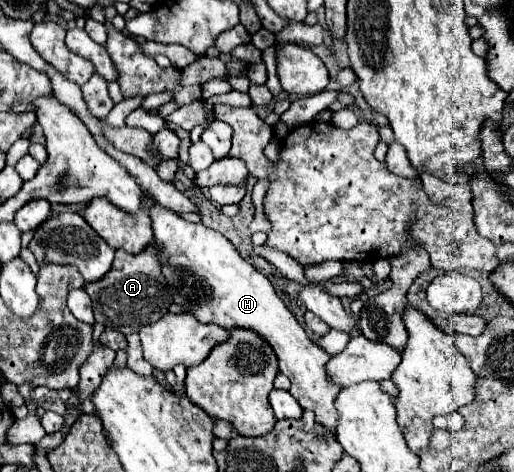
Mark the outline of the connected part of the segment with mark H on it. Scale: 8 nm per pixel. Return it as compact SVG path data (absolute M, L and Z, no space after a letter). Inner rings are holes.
M153 201L149 207L153 219L153 235L157 255L167 279L173 303L187 307L187 311L205 323L215 323L225 329L249 327L269 341L279 357L279 371L289 377L289 393L303 409L311 409L315 419L329 429L335 429L337 409L333 401L339 387L329 387L325 379L325 363L329 353L315 345L305 329L297 323L293 313L277 297L271 281L247 263L233 243L221 233L205 227L203 223L189 223L179 213Z

